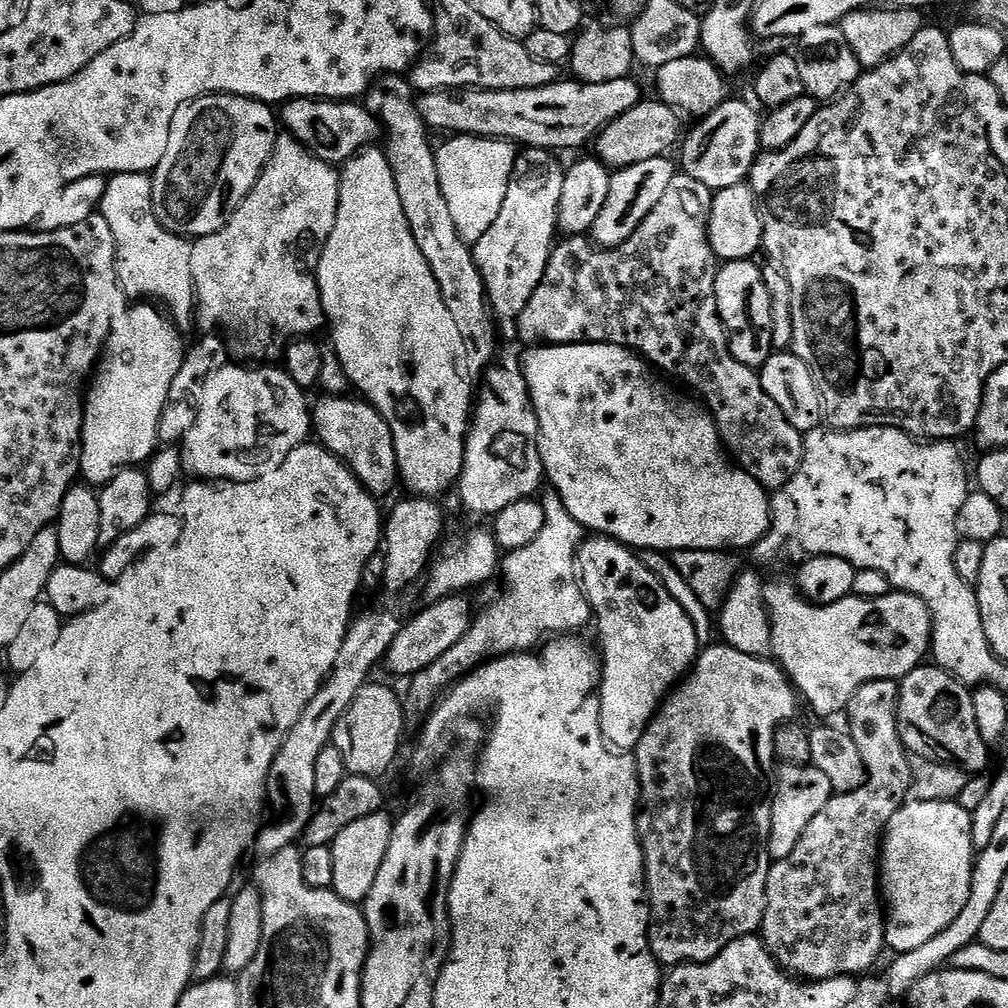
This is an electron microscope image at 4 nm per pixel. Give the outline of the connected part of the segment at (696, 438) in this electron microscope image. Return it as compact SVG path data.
M587 343L545 344L529 347L527 351L528 357L524 360L522 371L540 427L540 461L544 464L544 474L547 483L560 496L566 510L585 530L618 540L633 550L652 549L665 554L684 550L748 550L767 534L768 526L772 522L769 493L754 477L742 471L726 455L720 443L716 421L711 415L699 403L696 405L694 401L671 392L663 384L665 381L654 374L653 369L632 349L617 344Z

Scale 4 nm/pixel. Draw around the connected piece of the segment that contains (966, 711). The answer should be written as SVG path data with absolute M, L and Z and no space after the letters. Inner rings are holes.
M935 666L915 668L899 681L899 685L897 733L905 749L911 755L921 756L930 762L952 764L966 774L983 773L990 750L979 736L974 720L972 692L949 672Z

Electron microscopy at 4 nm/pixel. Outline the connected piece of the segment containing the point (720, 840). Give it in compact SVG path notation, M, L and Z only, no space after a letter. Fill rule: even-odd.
M724 642L718 644L717 648L705 647L697 655L696 663L690 669L690 675L660 705L634 749L636 773L640 779L636 831L640 833L644 845L648 945L661 966L704 964L707 960L713 960L726 946L730 946L730 942L759 933L760 924L764 920L764 899L770 867L768 839L771 832L773 802L773 797L770 795L770 772L768 774L764 769L764 764L773 763L772 743L776 729L797 719L798 693L785 676L784 669L771 659L742 654L740 650L729 648Z

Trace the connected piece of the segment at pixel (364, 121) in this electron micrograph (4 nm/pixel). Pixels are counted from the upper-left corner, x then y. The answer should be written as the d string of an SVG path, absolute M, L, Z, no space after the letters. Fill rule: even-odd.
M289 100L279 109L278 120L286 127L287 135L296 139L302 147L320 160L333 166L343 166L363 148L375 145L381 139L382 129L363 103L342 100Z

